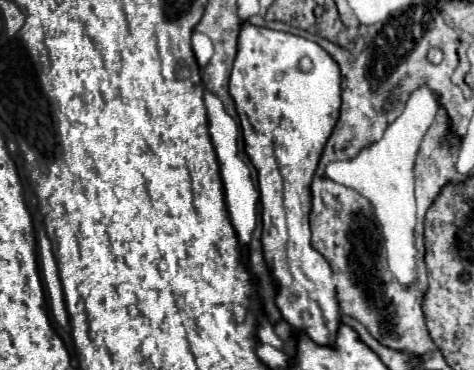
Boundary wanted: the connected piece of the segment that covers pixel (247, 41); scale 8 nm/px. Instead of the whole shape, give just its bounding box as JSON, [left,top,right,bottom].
[230,22,342,346]

